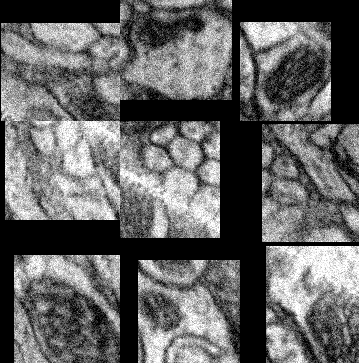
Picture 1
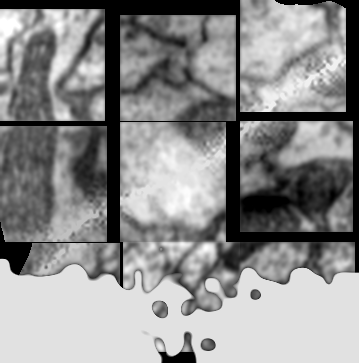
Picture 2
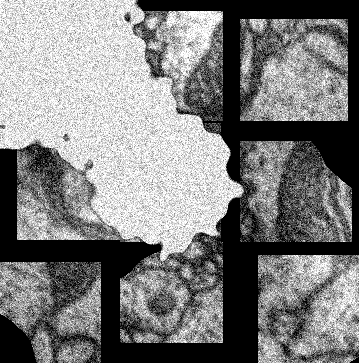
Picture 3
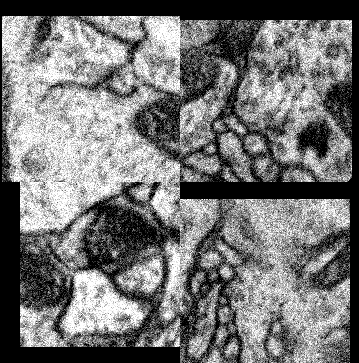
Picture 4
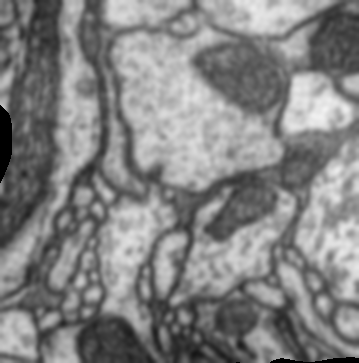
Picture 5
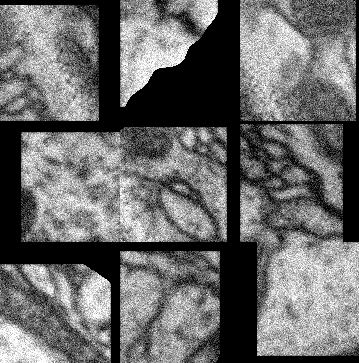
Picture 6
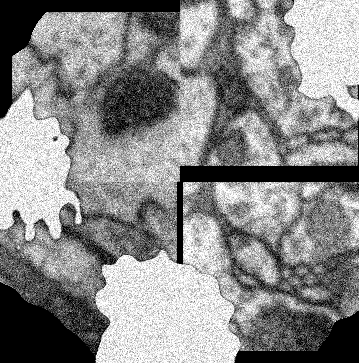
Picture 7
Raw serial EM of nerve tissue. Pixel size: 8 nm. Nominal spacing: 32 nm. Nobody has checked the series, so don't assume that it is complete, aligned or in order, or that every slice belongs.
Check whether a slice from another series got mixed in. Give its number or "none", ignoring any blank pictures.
1

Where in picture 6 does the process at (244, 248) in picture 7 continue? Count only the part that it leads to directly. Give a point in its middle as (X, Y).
(193, 218)

